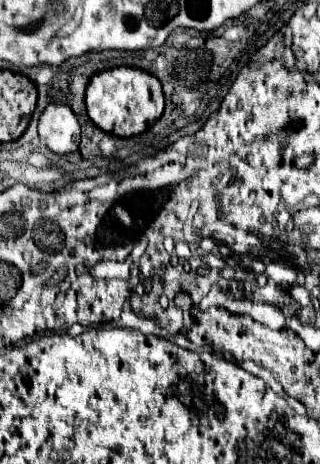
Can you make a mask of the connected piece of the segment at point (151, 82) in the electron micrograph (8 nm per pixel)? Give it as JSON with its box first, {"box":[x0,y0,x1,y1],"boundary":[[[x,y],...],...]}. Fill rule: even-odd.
{"box":[85,67,163,137],"boundary":[[[115,67],[95,73],[85,89],[85,105],[91,121],[113,135],[131,137],[149,129],[163,113],[163,93],[157,77],[135,67]]]}

